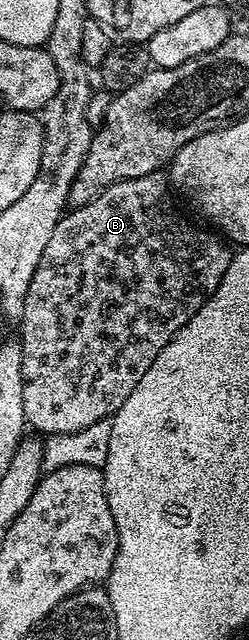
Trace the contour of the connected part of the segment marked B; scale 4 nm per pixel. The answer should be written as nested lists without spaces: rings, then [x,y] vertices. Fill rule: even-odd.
[[[165,171],[116,182],[92,202],[67,211],[52,230],[20,317],[22,401],[26,423],[35,433],[76,434],[92,422],[113,417],[160,350],[220,286],[232,255],[227,241],[189,224],[178,213],[170,188]]]

